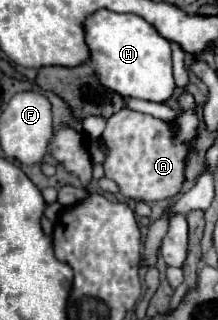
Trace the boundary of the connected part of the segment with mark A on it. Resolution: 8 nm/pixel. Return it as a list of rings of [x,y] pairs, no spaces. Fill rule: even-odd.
[[[183,92],[179,96],[179,110],[177,110],[177,118],[173,118],[173,122],[165,122],[159,118],[153,118],[149,114],[141,114],[141,112],[133,112],[129,108],[119,110],[117,114],[113,114],[107,122],[107,128],[103,132],[103,142],[107,146],[107,156],[103,162],[105,168],[105,176],[111,178],[117,186],[119,192],[125,198],[133,198],[133,200],[165,200],[165,198],[173,198],[175,194],[181,192],[183,182],[185,182],[185,160],[191,152],[191,140],[197,136],[197,126],[199,126],[199,116],[197,116],[197,104],[193,94]]]

